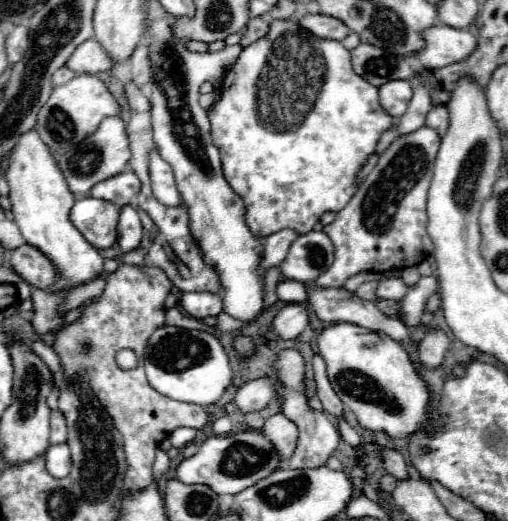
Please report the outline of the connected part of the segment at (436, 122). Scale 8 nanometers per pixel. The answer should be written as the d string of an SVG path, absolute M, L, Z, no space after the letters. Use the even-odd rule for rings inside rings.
M443 104L433 106L433 108L429 110L429 114L427 114L425 124L427 124L429 128L435 128L435 130L439 132L439 136L443 136L443 132L447 130L447 110L445 110L445 106L443 106Z

